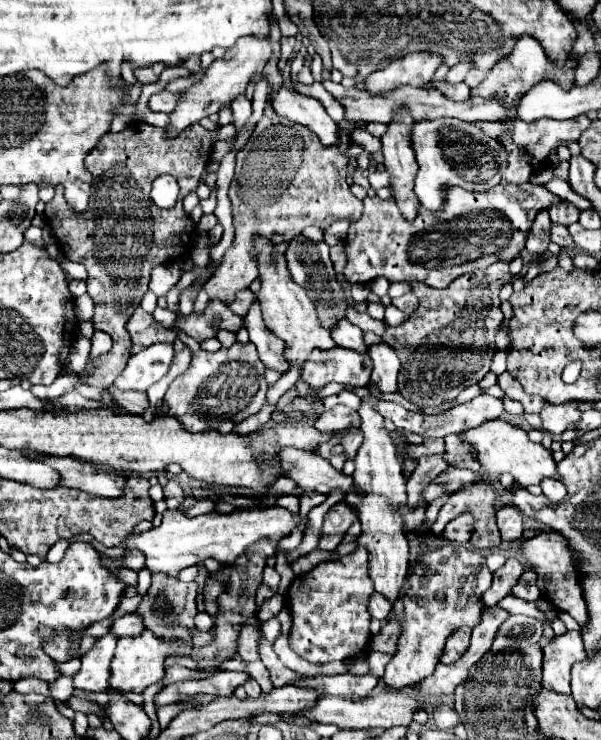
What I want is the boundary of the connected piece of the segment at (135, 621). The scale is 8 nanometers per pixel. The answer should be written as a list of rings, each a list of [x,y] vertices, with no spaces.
[[[125,615],[121,619],[117,619],[111,627],[111,633],[115,633],[117,637],[121,635],[141,635],[145,629],[143,625],[143,617],[141,615]]]

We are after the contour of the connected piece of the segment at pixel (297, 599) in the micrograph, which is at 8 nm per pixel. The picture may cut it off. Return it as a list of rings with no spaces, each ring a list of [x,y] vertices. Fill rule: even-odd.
[[[357,547],[351,555],[337,561],[325,561],[313,571],[293,581],[287,607],[291,609],[291,647],[293,651],[311,663],[347,661],[365,653],[371,639],[367,603],[373,593],[373,583],[367,575],[367,553]]]

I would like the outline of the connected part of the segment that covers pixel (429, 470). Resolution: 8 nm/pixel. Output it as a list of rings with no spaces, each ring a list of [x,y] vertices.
[[[441,453],[441,455],[419,457],[413,475],[407,479],[407,495],[409,495],[407,501],[409,501],[409,505],[415,505],[415,503],[423,501],[421,491],[423,491],[437,475],[441,475],[447,467],[449,467],[449,463],[443,459],[443,453]]]

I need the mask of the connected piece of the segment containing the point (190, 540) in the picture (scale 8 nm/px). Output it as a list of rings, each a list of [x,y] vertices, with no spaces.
[[[265,507],[265,509],[235,509],[233,513],[207,513],[199,517],[187,517],[181,509],[167,509],[163,513],[163,525],[151,529],[139,537],[129,539],[129,547],[139,547],[145,553],[145,569],[151,573],[167,573],[169,577],[177,577],[181,569],[189,565],[199,565],[203,559],[213,557],[219,563],[233,563],[247,545],[269,537],[279,543],[281,537],[291,535],[293,529],[307,529],[307,517],[299,513],[291,513],[283,507]]]

